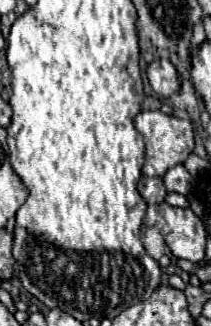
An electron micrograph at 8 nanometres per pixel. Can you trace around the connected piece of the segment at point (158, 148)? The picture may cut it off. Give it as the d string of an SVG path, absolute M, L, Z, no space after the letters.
M140 111L134 117L134 127L144 137L144 143L146 143L146 163L142 167L142 173L148 177L162 177L170 167L184 163L184 159L194 149L192 123L178 119L174 115L166 115L162 111Z

